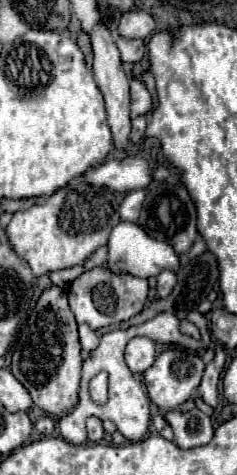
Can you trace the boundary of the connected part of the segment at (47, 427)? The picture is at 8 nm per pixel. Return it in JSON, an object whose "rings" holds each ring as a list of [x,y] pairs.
{"rings":[[[43,414],[43,416],[37,420],[35,428],[37,428],[41,434],[53,434],[53,430],[55,430],[55,418]]]}

